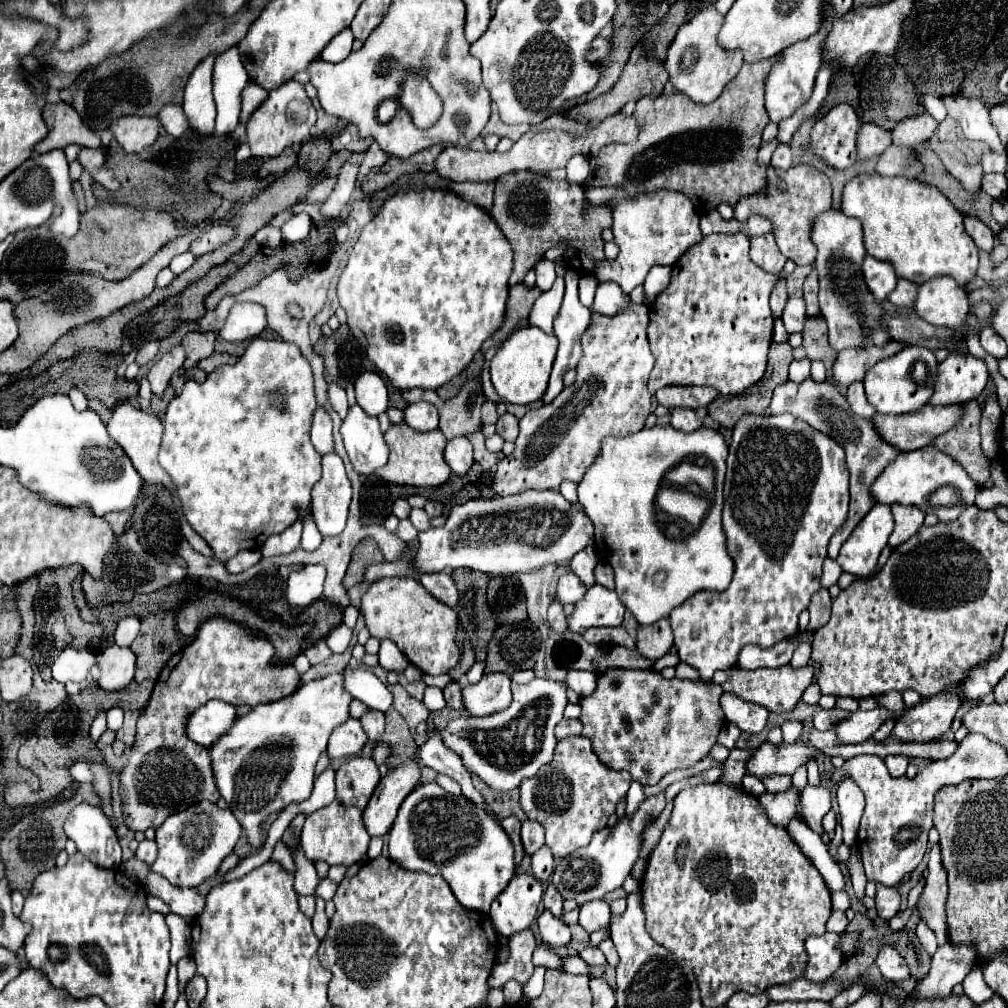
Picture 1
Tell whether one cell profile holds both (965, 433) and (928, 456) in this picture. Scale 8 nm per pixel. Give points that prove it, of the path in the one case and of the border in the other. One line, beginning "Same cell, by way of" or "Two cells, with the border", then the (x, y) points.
Two cells, with the border (934, 443), (944, 454), (948, 454), (956, 462), (959, 462), (963, 469), (968, 472), (970, 478), (977, 482), (979, 487)

